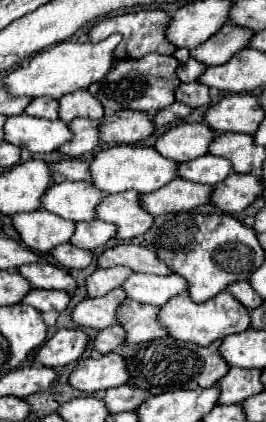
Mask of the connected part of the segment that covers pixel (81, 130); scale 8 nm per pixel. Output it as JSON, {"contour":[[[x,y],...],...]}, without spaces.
{"contour":[[[72,119],[68,127],[74,131],[74,139],[70,139],[70,143],[64,143],[58,151],[70,157],[80,157],[92,151],[98,145],[98,125],[100,121],[92,119]]]}

